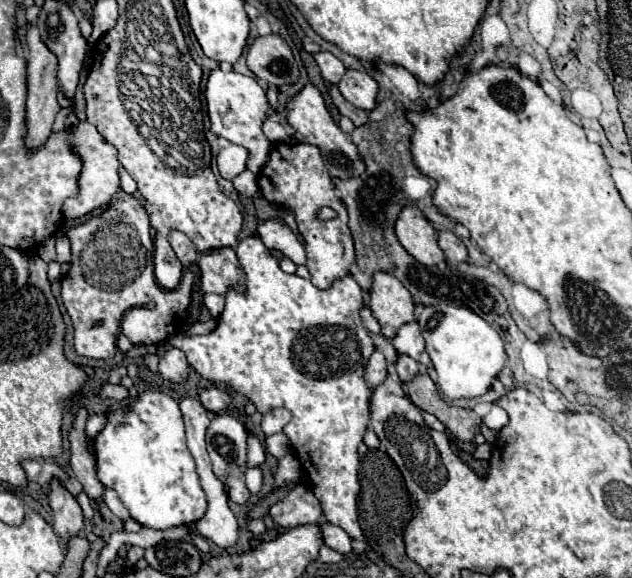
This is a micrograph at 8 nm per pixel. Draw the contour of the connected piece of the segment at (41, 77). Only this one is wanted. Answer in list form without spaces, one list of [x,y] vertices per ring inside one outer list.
[[[27,30],[27,44],[29,44],[29,64],[27,64],[27,116],[25,116],[25,146],[31,152],[43,148],[45,140],[51,134],[53,120],[59,112],[57,106],[57,60],[41,42],[37,30]]]

